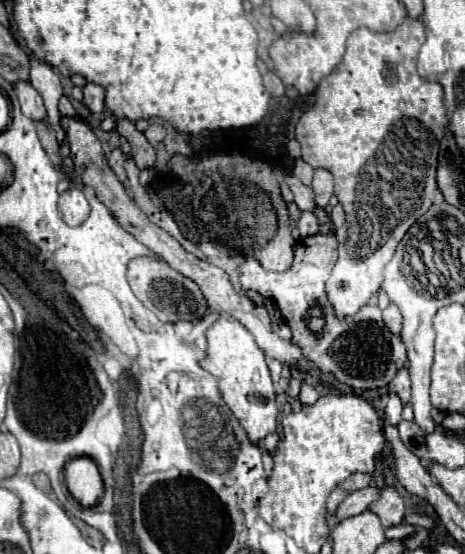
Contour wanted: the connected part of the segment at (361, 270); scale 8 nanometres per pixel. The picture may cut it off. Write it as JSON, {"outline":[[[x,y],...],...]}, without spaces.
{"outline":[[[409,17],[391,33],[373,33],[369,29],[353,31],[337,71],[319,83],[315,105],[301,115],[295,127],[295,139],[303,147],[301,159],[313,169],[327,169],[335,177],[335,195],[347,215],[347,221],[335,231],[339,239],[339,259],[327,281],[327,295],[339,319],[355,315],[369,297],[379,291],[385,263],[393,257],[407,229],[433,205],[437,193],[437,153],[447,119],[443,119],[441,85],[423,81],[415,71],[417,53],[423,43],[423,23]]]}

